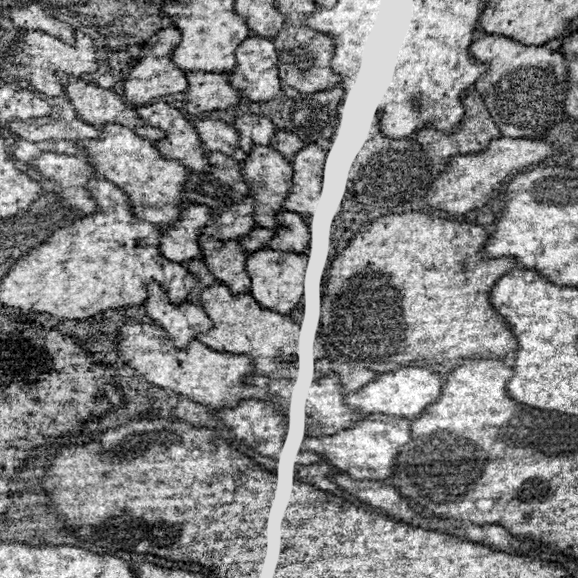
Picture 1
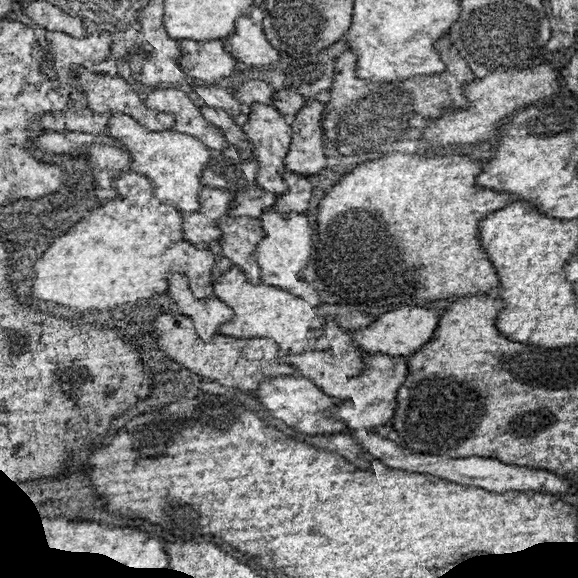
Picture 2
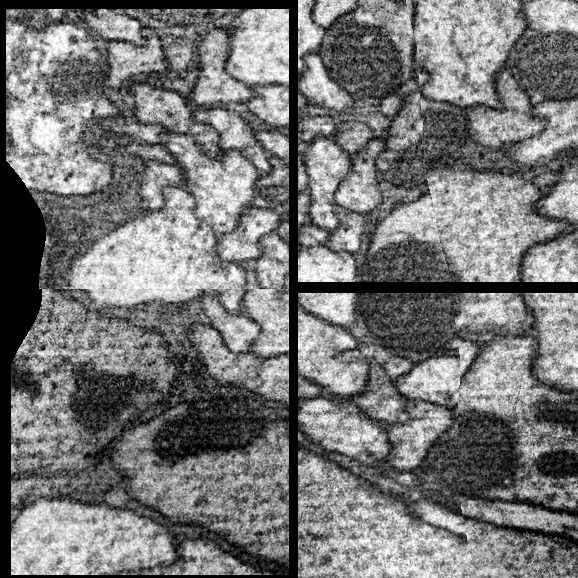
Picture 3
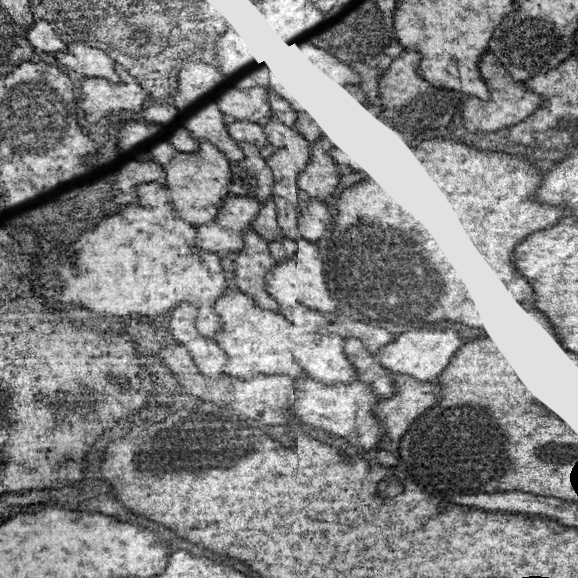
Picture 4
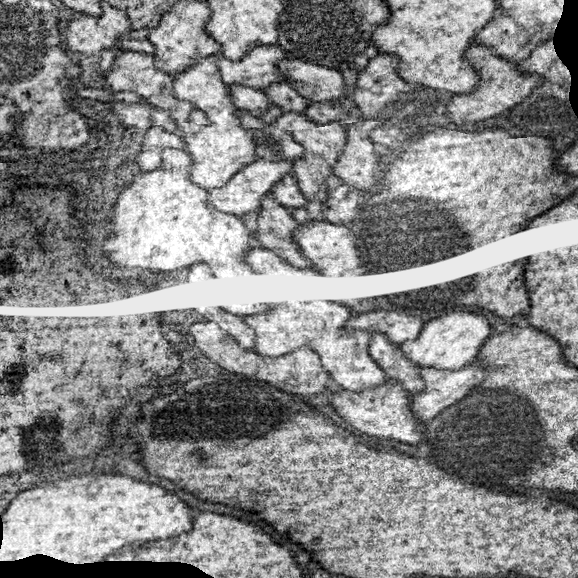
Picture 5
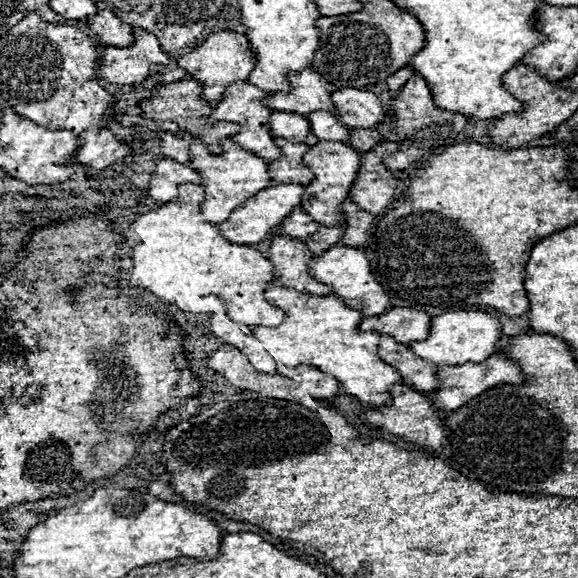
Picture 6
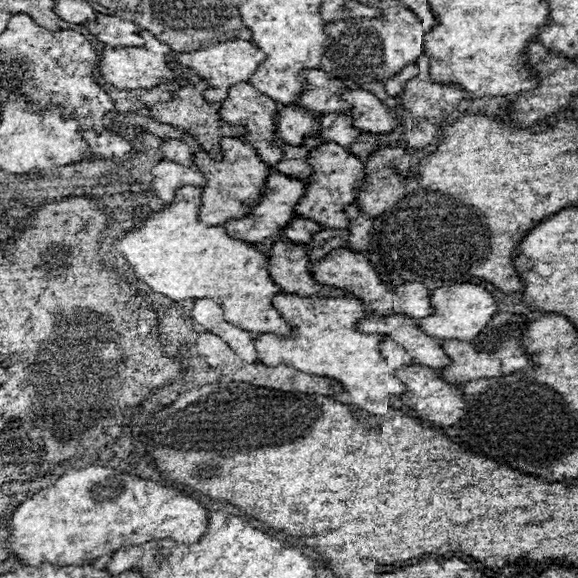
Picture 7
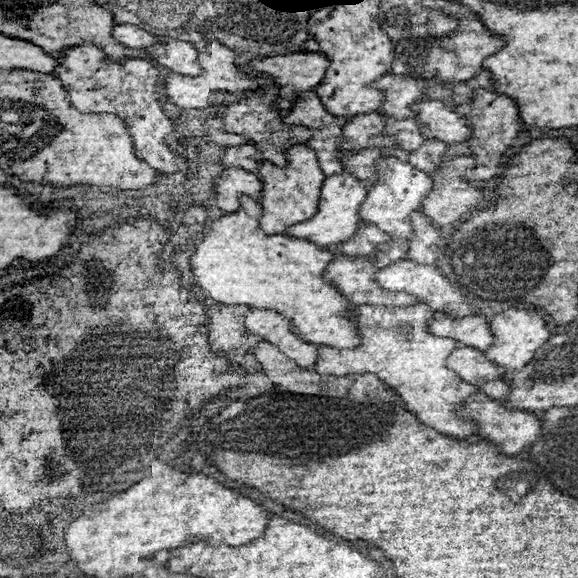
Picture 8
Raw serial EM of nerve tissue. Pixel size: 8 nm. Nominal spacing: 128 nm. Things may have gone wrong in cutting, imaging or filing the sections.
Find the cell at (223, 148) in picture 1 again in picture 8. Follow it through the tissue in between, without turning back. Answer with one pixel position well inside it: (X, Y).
(367, 132)

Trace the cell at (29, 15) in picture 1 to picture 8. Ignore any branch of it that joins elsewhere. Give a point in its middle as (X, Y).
(176, 55)

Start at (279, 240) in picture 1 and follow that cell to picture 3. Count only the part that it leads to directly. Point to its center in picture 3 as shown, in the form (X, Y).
(349, 237)

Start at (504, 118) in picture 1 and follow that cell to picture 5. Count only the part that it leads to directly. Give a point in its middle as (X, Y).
(539, 11)

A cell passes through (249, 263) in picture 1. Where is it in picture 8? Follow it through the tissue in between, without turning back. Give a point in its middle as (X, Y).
(430, 285)

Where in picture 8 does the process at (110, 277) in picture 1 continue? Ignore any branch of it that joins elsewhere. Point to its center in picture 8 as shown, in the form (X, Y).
(236, 265)

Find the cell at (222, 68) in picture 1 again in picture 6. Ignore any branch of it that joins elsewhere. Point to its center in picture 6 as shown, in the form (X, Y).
(279, 19)

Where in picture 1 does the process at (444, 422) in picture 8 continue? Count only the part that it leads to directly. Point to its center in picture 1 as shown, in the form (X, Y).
(240, 327)

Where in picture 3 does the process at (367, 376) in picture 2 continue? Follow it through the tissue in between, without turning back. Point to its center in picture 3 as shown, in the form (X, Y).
(410, 440)

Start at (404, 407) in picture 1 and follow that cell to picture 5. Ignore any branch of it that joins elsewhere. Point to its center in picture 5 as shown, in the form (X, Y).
(450, 343)

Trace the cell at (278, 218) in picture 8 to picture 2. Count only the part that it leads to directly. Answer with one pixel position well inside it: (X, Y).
(174, 162)

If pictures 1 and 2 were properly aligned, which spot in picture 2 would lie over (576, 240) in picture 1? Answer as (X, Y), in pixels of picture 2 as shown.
(548, 178)

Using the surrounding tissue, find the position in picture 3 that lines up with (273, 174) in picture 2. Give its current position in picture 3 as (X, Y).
(313, 205)

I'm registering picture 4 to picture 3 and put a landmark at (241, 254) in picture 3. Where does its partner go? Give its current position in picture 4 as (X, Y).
(207, 244)

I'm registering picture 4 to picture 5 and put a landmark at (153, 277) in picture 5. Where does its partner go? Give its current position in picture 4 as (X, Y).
(142, 320)

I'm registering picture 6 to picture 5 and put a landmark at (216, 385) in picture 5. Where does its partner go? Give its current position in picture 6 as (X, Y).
(227, 409)

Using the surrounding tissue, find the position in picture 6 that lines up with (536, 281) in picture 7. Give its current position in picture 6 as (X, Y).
(548, 300)

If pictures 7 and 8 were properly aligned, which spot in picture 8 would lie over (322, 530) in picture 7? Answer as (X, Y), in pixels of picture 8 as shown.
(365, 538)

